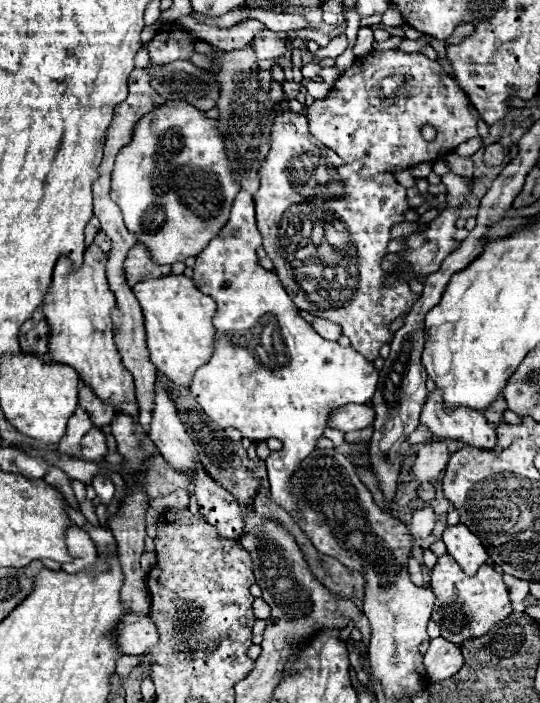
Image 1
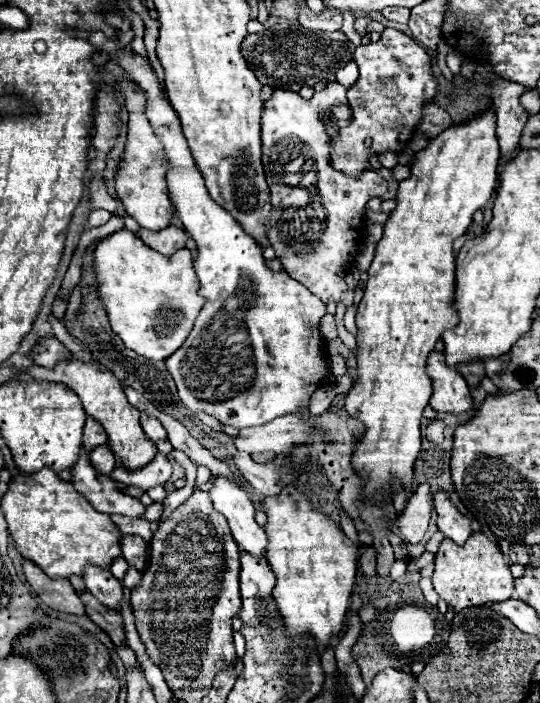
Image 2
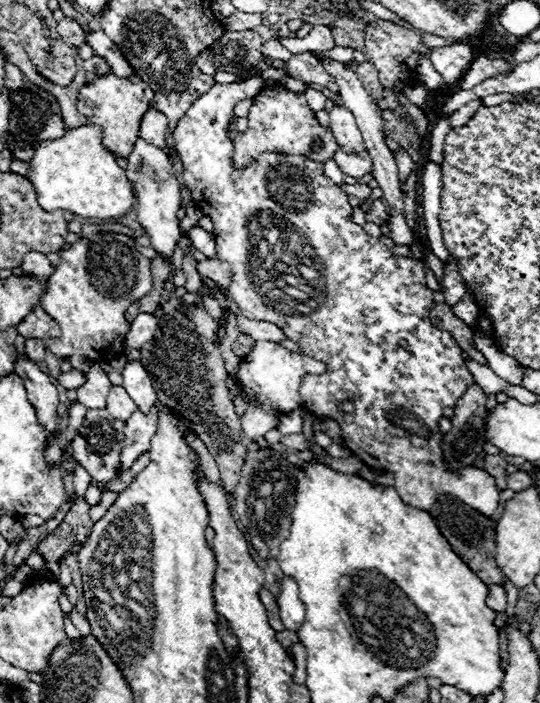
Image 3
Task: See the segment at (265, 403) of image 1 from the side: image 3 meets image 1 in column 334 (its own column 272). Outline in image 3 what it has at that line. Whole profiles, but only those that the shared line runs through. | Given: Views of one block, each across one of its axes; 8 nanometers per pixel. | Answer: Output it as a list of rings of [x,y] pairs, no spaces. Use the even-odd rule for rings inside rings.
[[[256,342],[250,354],[246,354],[240,362],[240,372],[238,372],[238,382],[242,384],[240,388],[246,392],[250,402],[260,402],[264,406],[274,408],[280,414],[292,412],[300,408],[302,400],[298,394],[298,386],[302,382],[302,376],[306,374],[324,374],[326,366],[318,360],[310,360],[304,354],[290,352],[276,342]]]

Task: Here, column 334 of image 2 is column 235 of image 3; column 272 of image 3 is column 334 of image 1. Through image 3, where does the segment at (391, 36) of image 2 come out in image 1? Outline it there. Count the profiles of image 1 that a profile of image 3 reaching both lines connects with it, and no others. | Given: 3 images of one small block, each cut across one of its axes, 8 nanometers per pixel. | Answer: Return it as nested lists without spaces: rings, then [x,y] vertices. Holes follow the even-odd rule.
[[[382,50],[370,52],[354,60],[352,68],[348,68],[332,86],[330,94],[324,100],[316,100],[308,112],[308,130],[314,138],[318,138],[326,148],[334,150],[342,160],[354,162],[362,160],[362,176],[374,176],[380,172],[402,172],[420,162],[434,162],[442,160],[444,154],[454,152],[458,144],[468,142],[478,136],[478,120],[470,112],[470,100],[466,92],[452,80],[446,70],[436,62],[426,58],[418,52],[396,52],[396,50]],[[394,76],[394,78],[392,78]],[[392,78],[394,86],[386,86],[386,80]],[[422,126],[432,126],[436,130],[434,140],[424,140]]]

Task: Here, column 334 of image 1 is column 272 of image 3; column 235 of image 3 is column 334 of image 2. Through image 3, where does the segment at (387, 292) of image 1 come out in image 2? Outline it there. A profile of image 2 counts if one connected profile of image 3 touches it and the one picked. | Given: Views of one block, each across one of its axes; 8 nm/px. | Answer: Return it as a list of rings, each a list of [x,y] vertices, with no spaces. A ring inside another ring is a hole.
[[[328,82],[322,92],[316,92],[310,100],[304,100],[300,94],[292,94],[288,90],[274,90],[272,96],[264,102],[262,108],[262,164],[266,172],[266,180],[272,194],[272,212],[266,220],[268,240],[276,250],[276,258],[282,262],[284,270],[298,282],[302,282],[312,294],[316,294],[322,302],[326,300],[342,300],[344,304],[354,302],[356,286],[348,286],[344,276],[344,268],[350,270],[356,258],[356,236],[362,228],[362,210],[372,196],[382,196],[388,188],[388,182],[372,170],[364,170],[360,176],[346,176],[332,168],[330,150],[332,138],[326,130],[326,120],[332,118],[332,108],[338,104],[348,104],[346,98],[348,88],[338,82]],[[286,144],[302,144],[300,154],[290,154],[288,150],[294,146]]]

